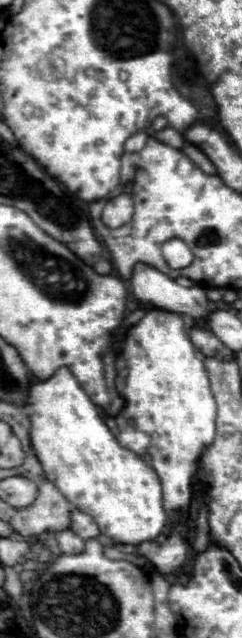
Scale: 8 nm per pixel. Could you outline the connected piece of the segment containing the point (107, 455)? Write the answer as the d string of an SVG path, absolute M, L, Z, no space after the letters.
M60 367L54 377L44 383L32 383L30 397L26 403L32 421L32 447L42 463L48 481L52 481L60 493L74 503L76 509L88 513L100 527L100 531L112 537L116 543L140 545L144 541L154 541L168 527L168 515L162 505L162 485L158 473L152 469L150 461L130 449L122 447L116 437L106 427L104 419L98 413L98 407L84 393L76 377L68 367Z

